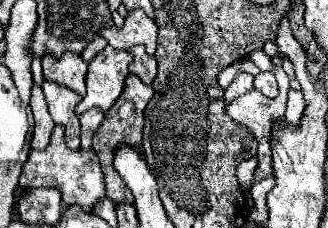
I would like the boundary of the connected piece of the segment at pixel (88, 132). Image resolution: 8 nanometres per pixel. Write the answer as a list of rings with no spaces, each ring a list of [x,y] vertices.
[[[86,111],[84,115],[80,115],[80,125],[82,125],[80,141],[82,141],[82,149],[92,149],[92,137],[94,137],[98,125],[102,123],[102,119],[104,119],[102,111]]]

